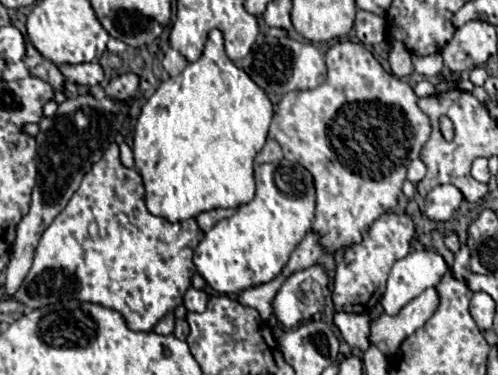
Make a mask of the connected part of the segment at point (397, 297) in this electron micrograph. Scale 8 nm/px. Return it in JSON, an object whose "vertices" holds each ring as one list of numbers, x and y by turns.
{"vertices":[[414,251,394,263,380,303,388,315,398,315,398,311,426,287,434,287,446,275,446,271,448,265,436,251]]}

